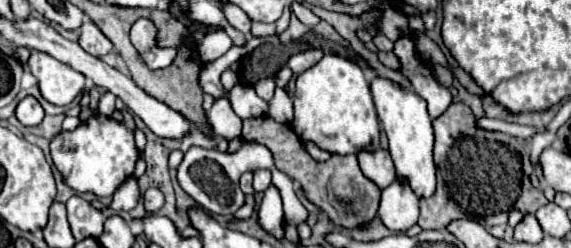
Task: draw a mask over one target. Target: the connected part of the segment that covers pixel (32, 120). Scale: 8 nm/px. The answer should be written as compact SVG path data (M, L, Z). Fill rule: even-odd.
M24 97L16 107L16 119L26 127L38 125L42 117L44 117L44 109L40 107L40 103L34 97Z

